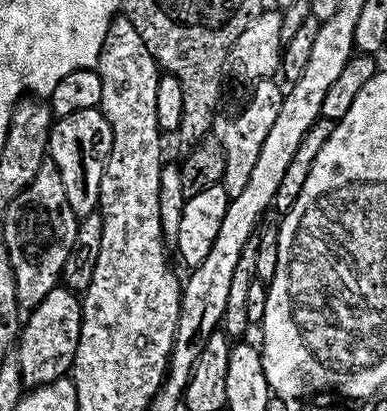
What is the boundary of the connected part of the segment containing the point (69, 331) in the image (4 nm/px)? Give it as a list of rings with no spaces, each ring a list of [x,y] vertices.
[[[61,284],[54,286],[44,300],[40,300],[38,306],[33,307],[25,315],[24,321],[20,326],[20,333],[16,339],[16,361],[22,373],[23,387],[33,388],[43,386],[49,382],[54,382],[57,378],[65,378],[71,373],[76,348],[80,340],[80,328],[82,327],[82,300],[75,291],[69,290]]]

